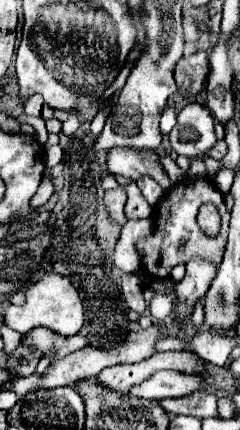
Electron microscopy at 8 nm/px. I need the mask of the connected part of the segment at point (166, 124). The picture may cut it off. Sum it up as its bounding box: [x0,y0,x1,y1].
[160,105,177,135]

